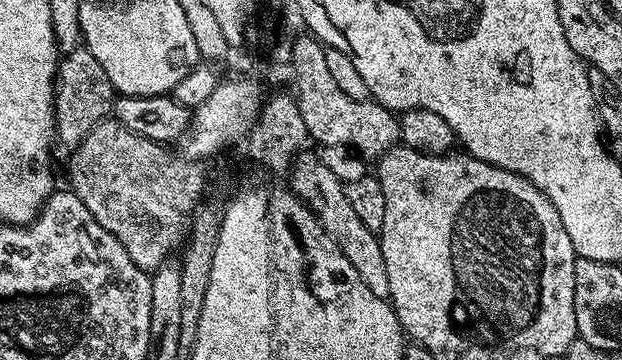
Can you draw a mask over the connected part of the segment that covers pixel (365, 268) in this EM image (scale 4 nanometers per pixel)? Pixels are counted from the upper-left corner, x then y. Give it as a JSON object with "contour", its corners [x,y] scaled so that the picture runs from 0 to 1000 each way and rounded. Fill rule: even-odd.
{"contour":[[[482,419],[473,436],[466,531],[500,581],[500,592],[516,617],[523,650],[529,650],[529,661],[542,672],[548,706],[555,706],[555,717],[561,717],[561,731],[568,736],[568,750],[580,761],[580,783],[587,783],[587,794],[593,794],[600,817],[625,825],[625,761],[619,742],[619,706],[613,706],[606,647],[593,639],[593,628],[587,628],[587,617],[580,617],[579,600],[568,586],[561,550],[555,550],[551,503],[523,464],[523,450],[516,450],[513,431],[505,419],[494,419]]]}

